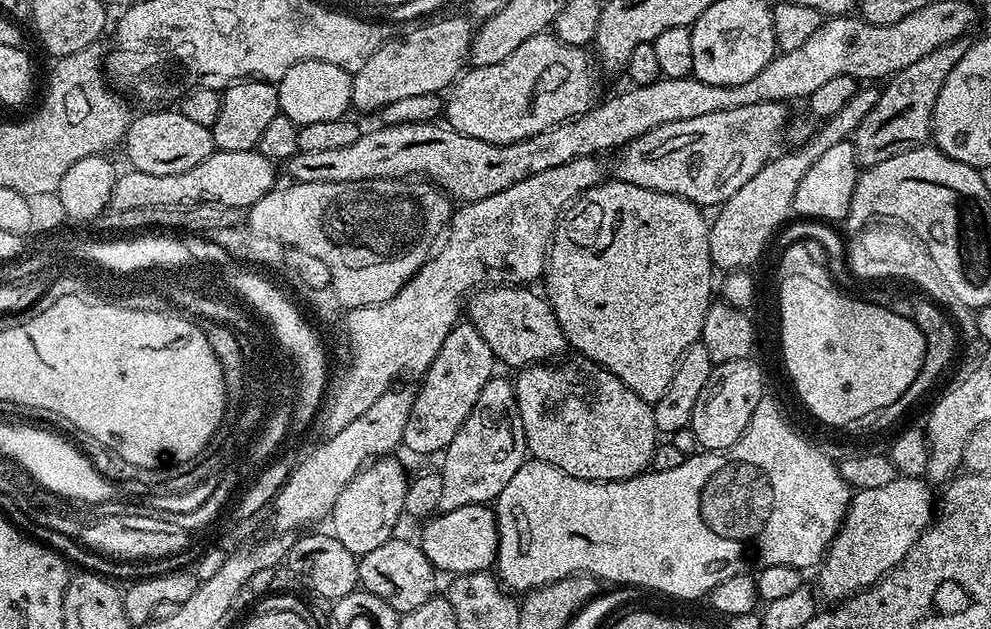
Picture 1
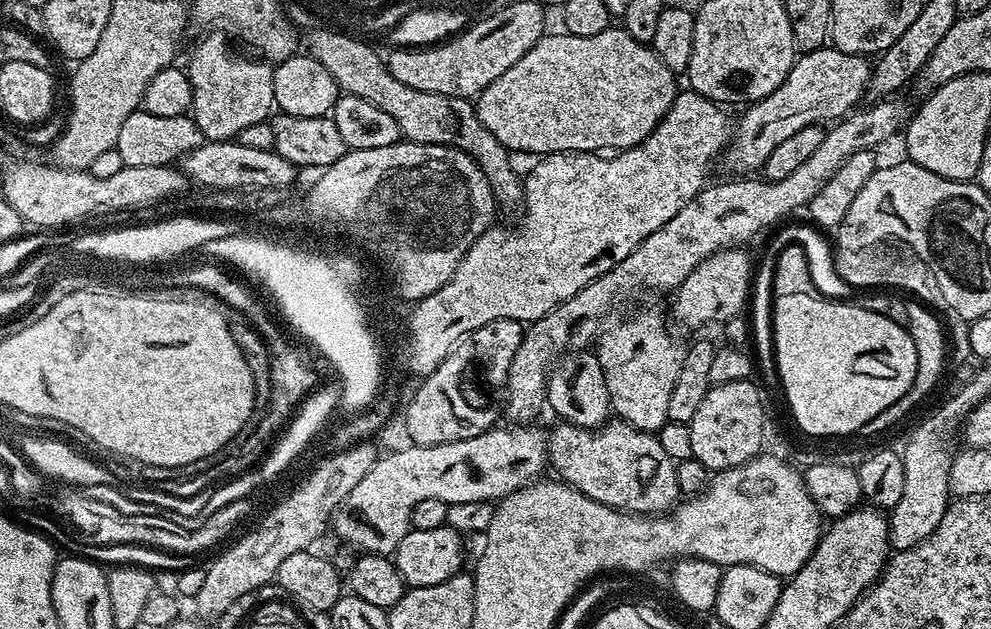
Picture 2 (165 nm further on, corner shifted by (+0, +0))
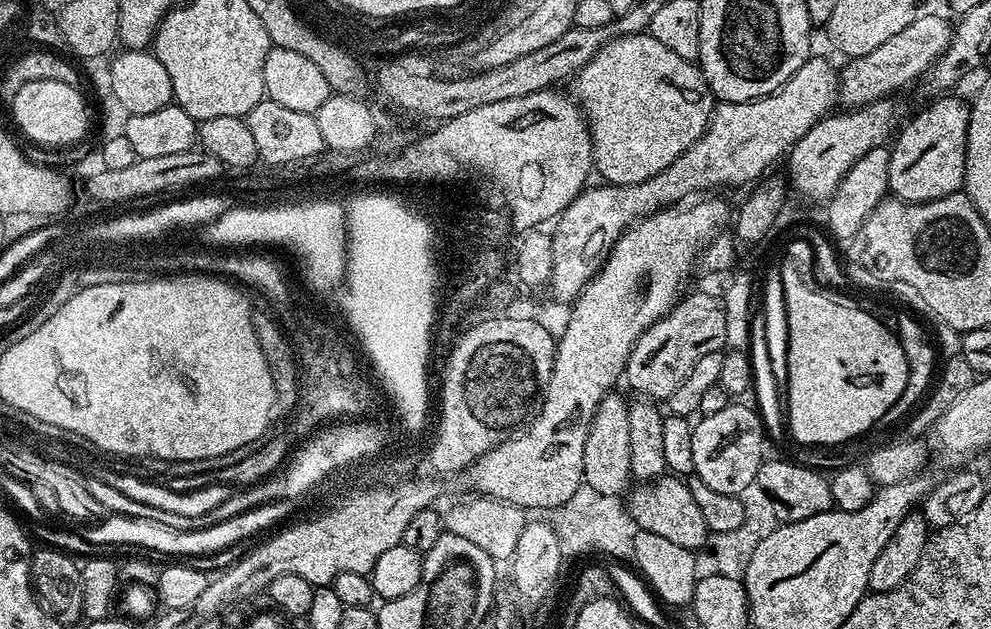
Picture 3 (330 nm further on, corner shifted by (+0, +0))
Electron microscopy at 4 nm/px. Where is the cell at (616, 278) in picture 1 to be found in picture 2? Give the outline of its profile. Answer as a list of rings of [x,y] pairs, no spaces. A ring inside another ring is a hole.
[[[636,312],[629,320],[616,324],[594,348],[602,374],[606,374],[606,386],[612,395],[612,412],[619,419],[643,432],[659,433],[660,427],[669,421],[670,393],[674,382],[678,382],[678,373],[682,371],[684,348],[668,333],[664,320],[656,312]]]

